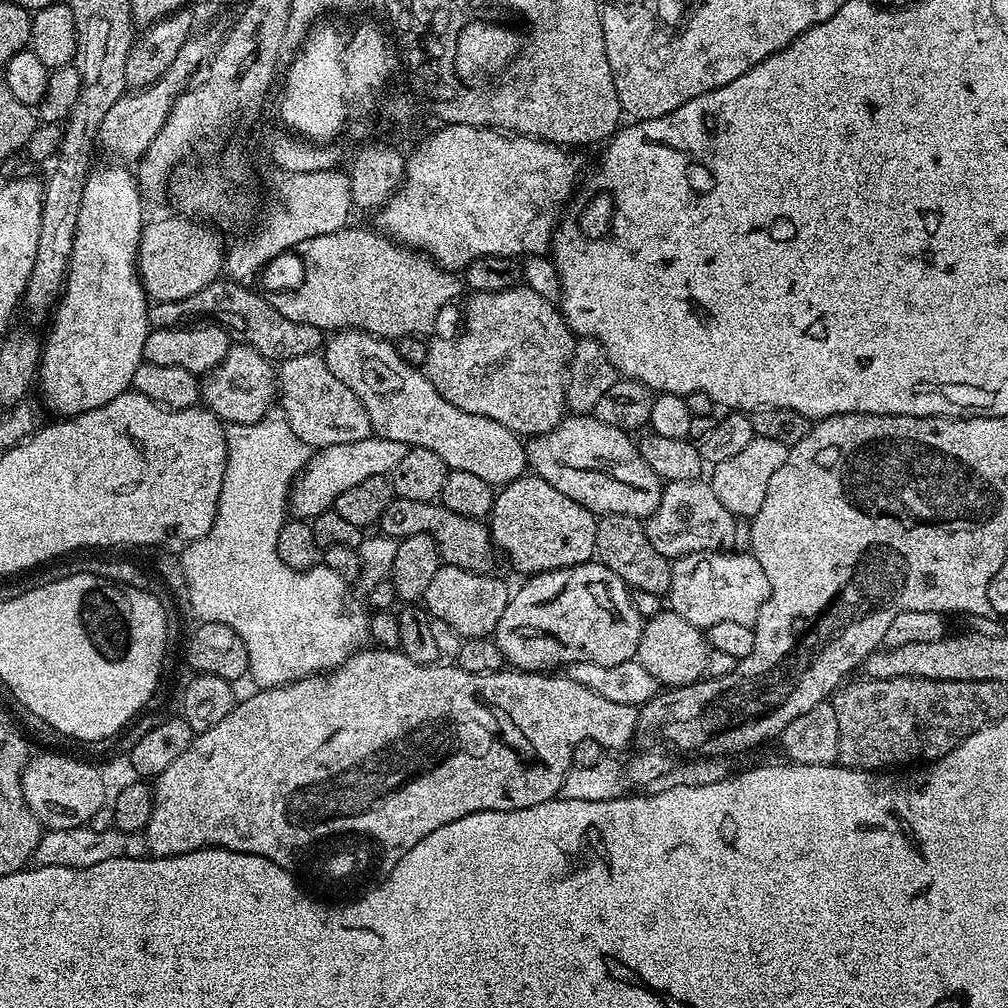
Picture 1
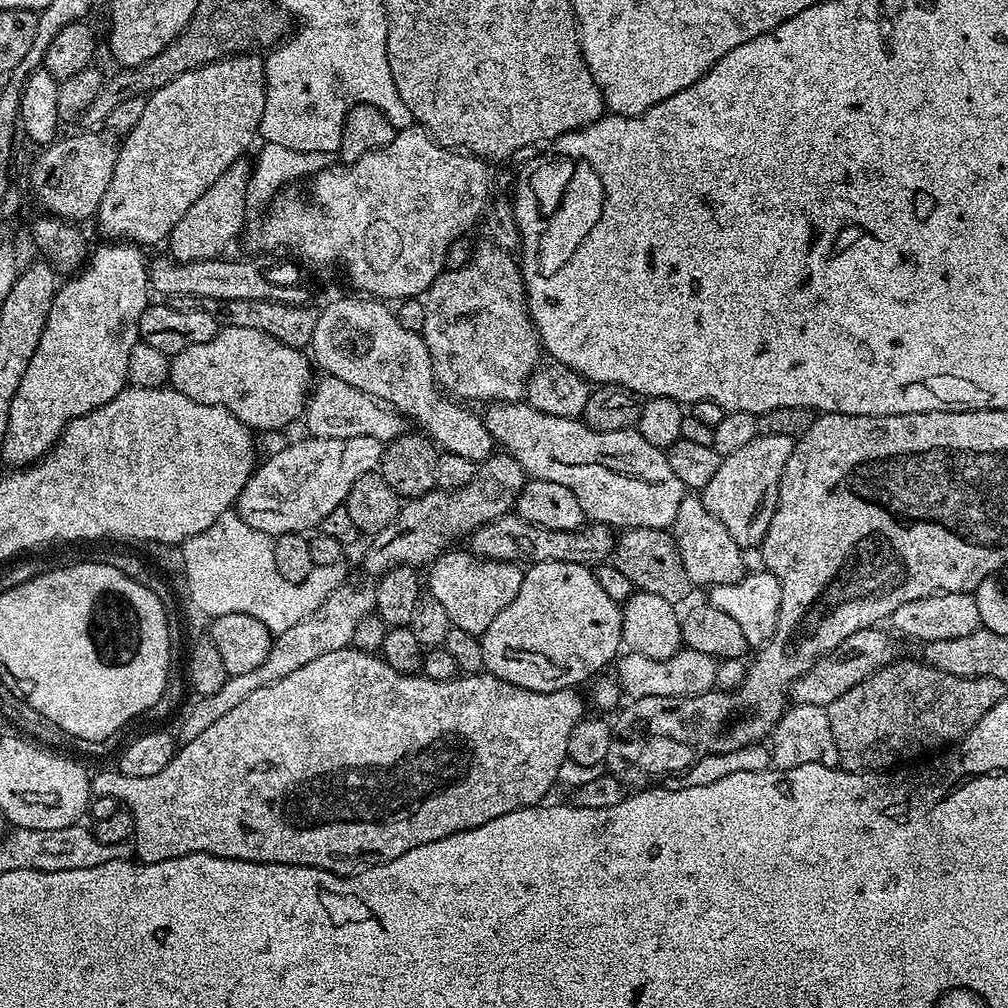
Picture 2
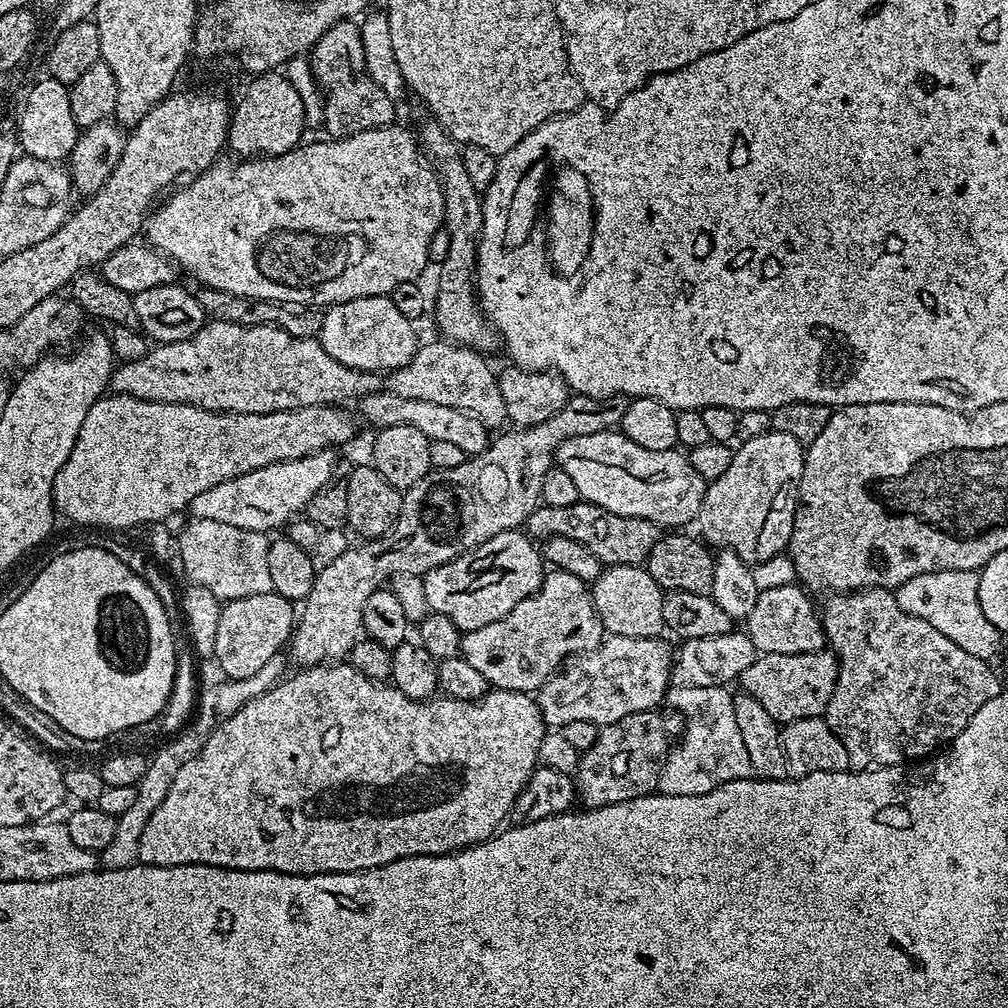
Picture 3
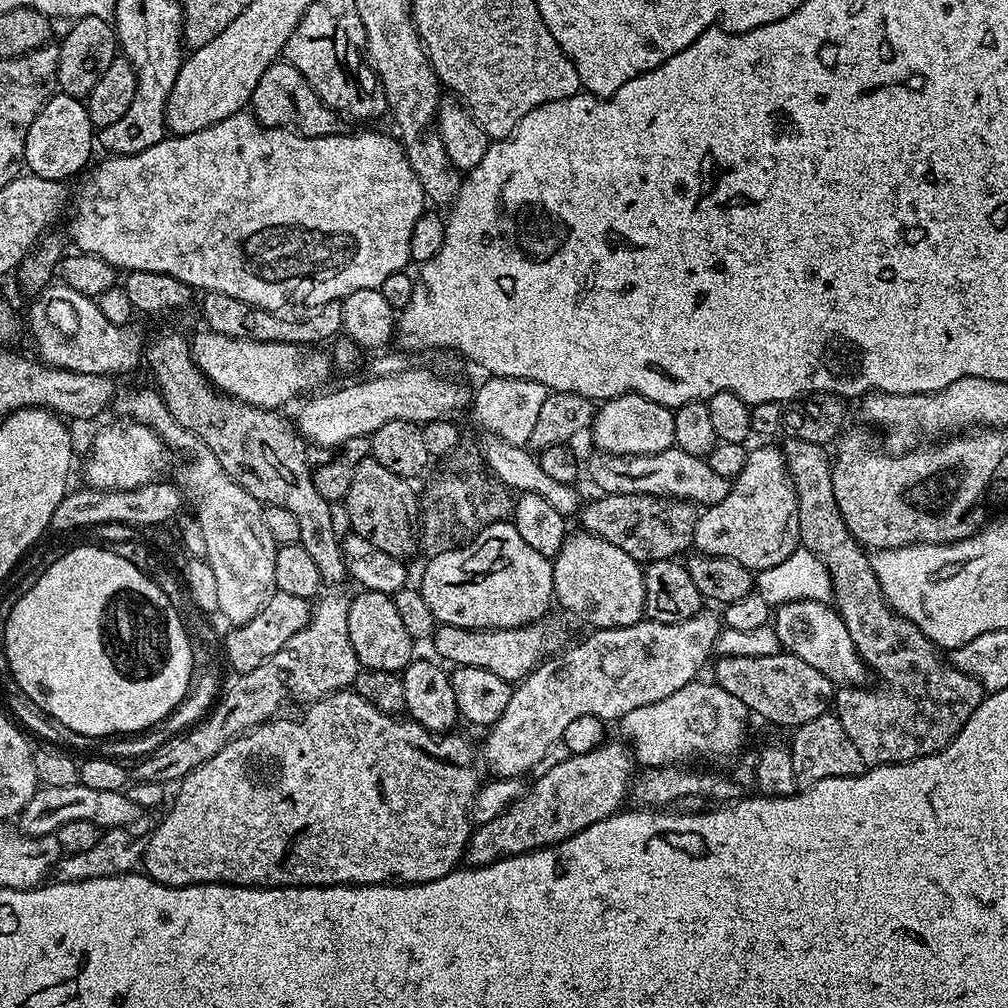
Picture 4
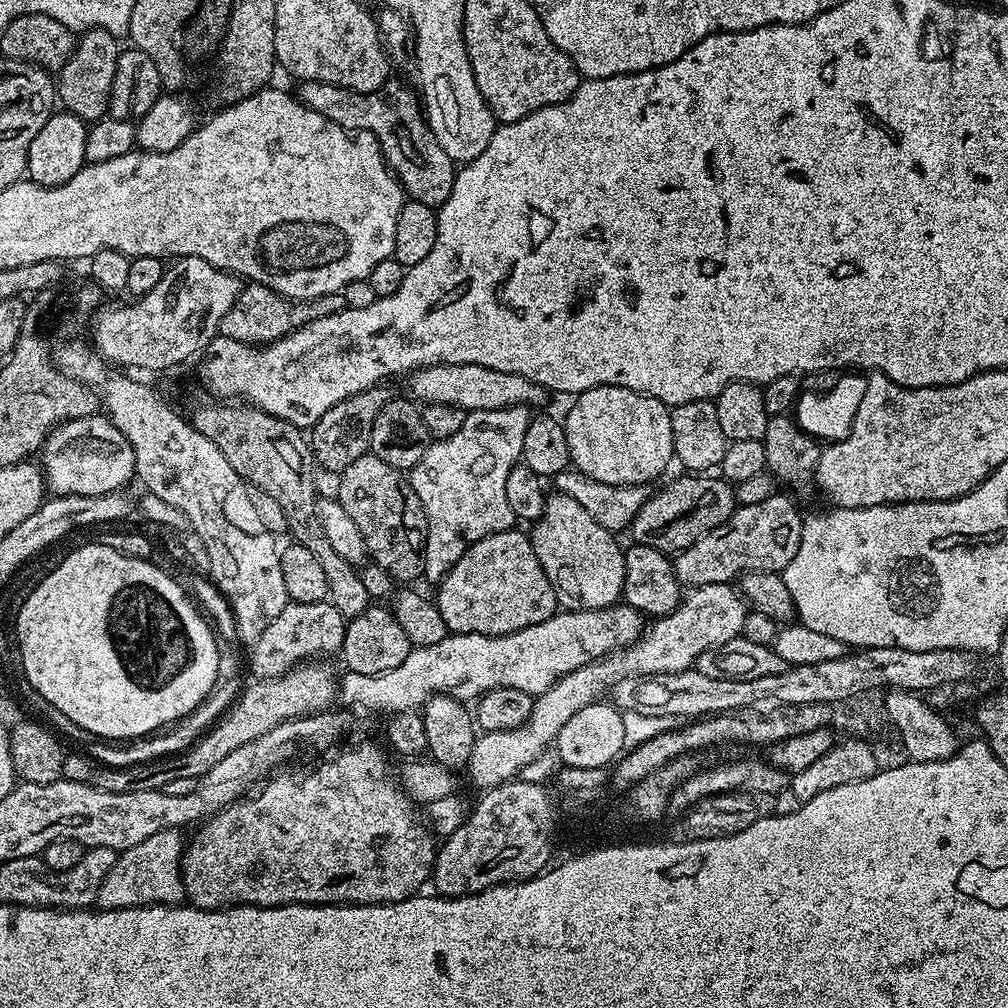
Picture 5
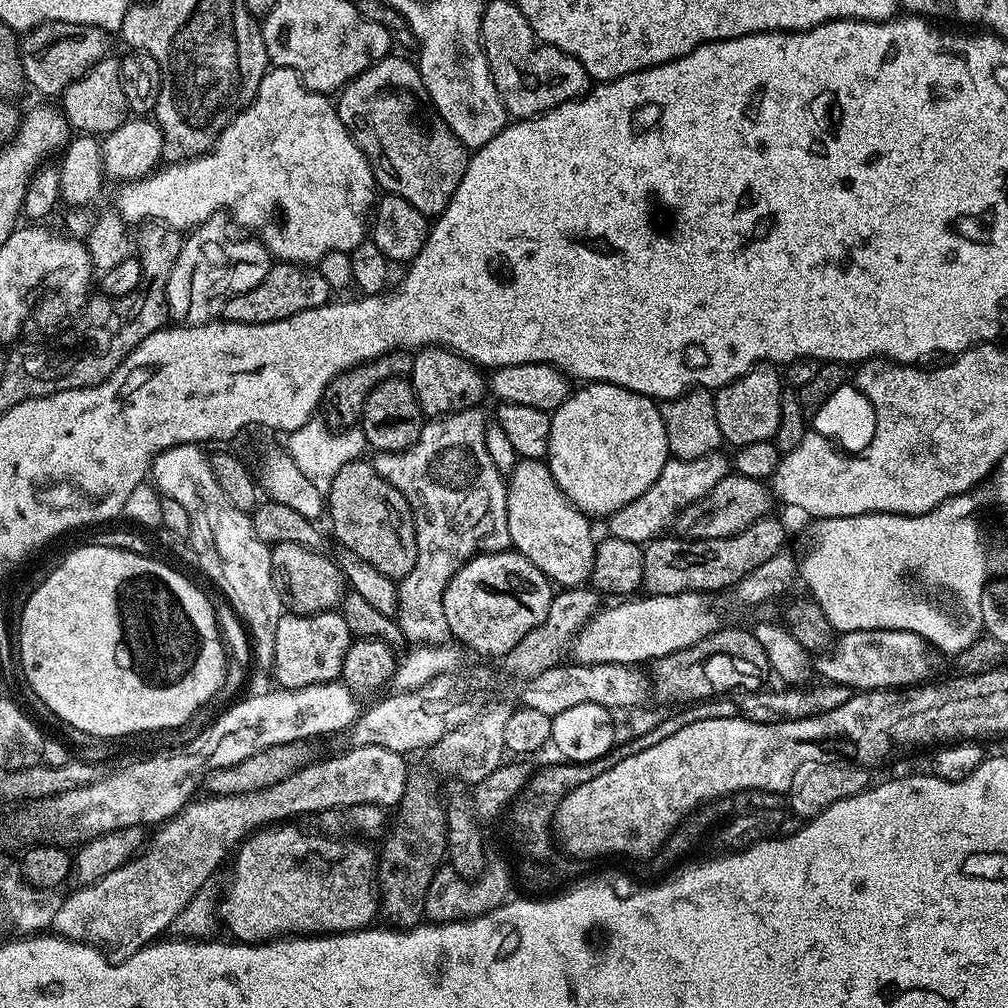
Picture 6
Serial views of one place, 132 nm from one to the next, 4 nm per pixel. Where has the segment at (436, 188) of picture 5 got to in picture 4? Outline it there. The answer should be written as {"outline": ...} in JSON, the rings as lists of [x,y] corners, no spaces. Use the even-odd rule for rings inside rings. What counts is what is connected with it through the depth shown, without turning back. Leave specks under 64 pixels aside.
{"outline":[[[273,62],[262,74],[262,78],[258,78],[258,86],[252,91],[250,108],[256,119],[269,128],[287,126],[302,136],[330,136],[341,131],[340,113],[326,107],[308,79],[287,62]]]}

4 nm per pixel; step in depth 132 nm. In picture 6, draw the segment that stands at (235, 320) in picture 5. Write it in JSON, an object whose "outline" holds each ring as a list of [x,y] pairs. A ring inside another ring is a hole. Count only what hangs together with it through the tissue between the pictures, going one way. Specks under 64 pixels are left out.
{"outline":[[[276,262],[269,267],[262,282],[258,282],[258,286],[239,292],[234,298],[230,298],[222,310],[222,316],[225,321],[233,320],[239,324],[278,322],[302,310],[320,308],[323,304],[329,303],[333,296],[332,288],[326,282],[326,278],[322,278],[319,270],[309,270],[304,266]]]}

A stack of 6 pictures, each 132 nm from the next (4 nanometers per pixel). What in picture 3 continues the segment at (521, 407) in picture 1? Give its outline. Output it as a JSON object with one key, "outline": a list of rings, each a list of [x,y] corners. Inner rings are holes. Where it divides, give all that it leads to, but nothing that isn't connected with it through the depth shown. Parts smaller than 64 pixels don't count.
{"outline":[[[427,122],[418,128],[420,151],[428,166],[436,172],[440,179],[444,195],[443,227],[450,234],[450,250],[446,250],[446,258],[439,265],[440,285],[436,288],[436,324],[440,327],[439,335],[443,339],[460,344],[463,348],[485,350],[498,337],[485,315],[480,310],[480,301],[474,283],[476,274],[476,244],[480,241],[482,230],[482,210],[484,202],[481,189],[470,182],[466,174],[466,166],[461,145],[457,144],[444,128],[435,122]]]}

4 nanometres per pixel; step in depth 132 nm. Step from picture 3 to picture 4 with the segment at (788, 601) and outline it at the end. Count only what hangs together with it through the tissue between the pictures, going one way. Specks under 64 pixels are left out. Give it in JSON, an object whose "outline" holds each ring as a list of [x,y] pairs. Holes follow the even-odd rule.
{"outline":[[[791,600],[789,604],[781,604],[775,609],[774,627],[781,645],[790,650],[791,655],[814,666],[814,670],[821,672],[833,685],[863,685],[860,683],[864,680],[866,665],[856,652],[850,630],[846,630],[844,619],[835,607],[818,600]]]}

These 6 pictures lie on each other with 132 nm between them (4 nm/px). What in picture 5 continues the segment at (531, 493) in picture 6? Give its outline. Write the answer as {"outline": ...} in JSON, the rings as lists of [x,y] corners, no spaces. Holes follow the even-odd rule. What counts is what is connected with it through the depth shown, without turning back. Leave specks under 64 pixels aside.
{"outline":[[[564,492],[549,495],[540,519],[531,525],[532,549],[550,578],[556,603],[569,612],[589,612],[611,608],[624,594],[624,548],[574,498]]]}

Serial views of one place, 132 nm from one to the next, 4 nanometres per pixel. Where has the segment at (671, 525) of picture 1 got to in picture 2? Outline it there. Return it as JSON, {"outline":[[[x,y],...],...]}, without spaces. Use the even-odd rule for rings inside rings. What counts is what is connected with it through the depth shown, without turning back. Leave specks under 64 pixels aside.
{"outline":[[[696,494],[685,495],[682,506],[678,506],[676,521],[670,529],[672,539],[676,541],[676,549],[684,563],[688,579],[693,585],[733,584],[746,574],[746,561],[742,549],[730,538],[730,530],[706,510],[703,499]]]}

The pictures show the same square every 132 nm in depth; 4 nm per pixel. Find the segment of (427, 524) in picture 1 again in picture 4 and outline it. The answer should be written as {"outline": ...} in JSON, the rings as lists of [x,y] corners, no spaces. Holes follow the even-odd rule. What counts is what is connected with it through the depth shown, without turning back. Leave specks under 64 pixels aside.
{"outline":[[[611,494],[597,495],[597,500],[592,500],[583,505],[578,513],[579,527],[585,532],[593,532],[595,536],[602,537],[610,546],[618,546],[618,550],[626,550],[630,558],[637,562],[651,562],[653,560],[670,560],[679,557],[679,552],[687,553],[693,547],[692,539],[696,523],[700,520],[697,505],[690,500],[675,500],[672,496],[647,496],[646,494]]]}

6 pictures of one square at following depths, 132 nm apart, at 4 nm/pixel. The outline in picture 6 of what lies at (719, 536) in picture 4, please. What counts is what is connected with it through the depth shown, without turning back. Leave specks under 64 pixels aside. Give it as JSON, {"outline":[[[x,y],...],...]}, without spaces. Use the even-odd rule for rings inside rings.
{"outline":[[[772,519],[754,522],[754,526],[726,538],[682,540],[668,534],[651,541],[644,548],[643,587],[653,596],[673,596],[683,592],[713,594],[723,588],[731,589],[742,577],[785,551],[784,524]]]}

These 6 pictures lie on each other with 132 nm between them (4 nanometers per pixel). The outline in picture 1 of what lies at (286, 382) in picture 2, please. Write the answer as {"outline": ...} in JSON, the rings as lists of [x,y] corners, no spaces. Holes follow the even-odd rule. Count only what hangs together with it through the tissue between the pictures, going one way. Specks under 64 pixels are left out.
{"outline":[[[243,342],[233,343],[226,358],[203,377],[200,394],[208,411],[228,424],[253,424],[273,411],[278,396],[277,369],[258,350]]]}

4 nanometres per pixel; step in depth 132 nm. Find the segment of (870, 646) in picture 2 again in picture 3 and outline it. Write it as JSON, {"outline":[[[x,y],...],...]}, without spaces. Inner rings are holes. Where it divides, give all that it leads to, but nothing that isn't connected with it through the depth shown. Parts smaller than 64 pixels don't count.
{"outline":[[[831,650],[806,654],[766,652],[750,662],[750,666],[740,675],[738,684],[744,687],[741,688],[743,695],[756,699],[770,713],[770,718],[786,725],[802,718],[823,717],[830,702],[830,694],[834,694],[839,669],[840,661]]]}

